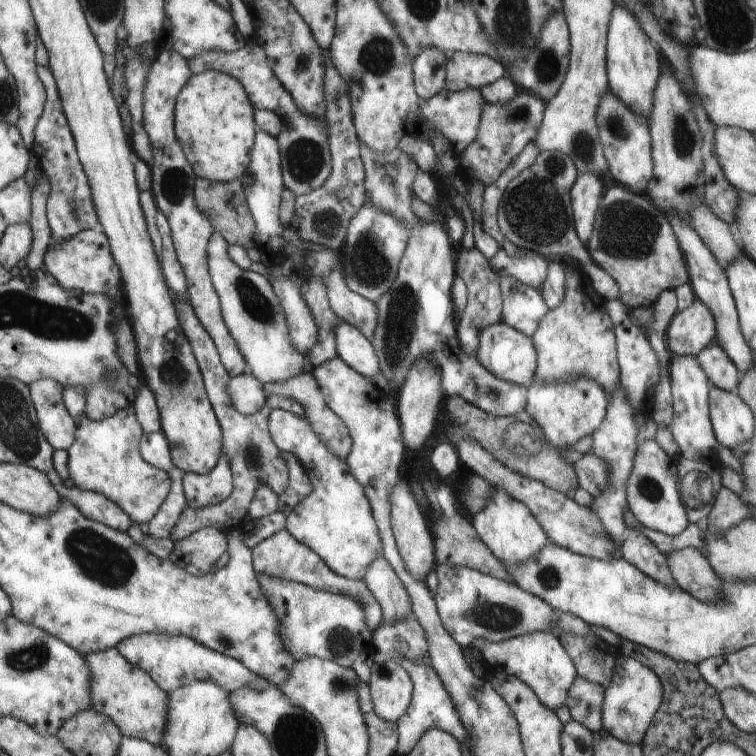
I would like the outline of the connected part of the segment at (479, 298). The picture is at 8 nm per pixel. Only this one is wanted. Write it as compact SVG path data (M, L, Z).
M463 248L457 256L457 264L455 264L455 274L465 282L467 286L467 306L459 318L457 324L457 336L463 344L463 350L475 352L477 350L477 342L479 342L479 332L495 322L501 320L503 316L503 294L501 294L501 276L497 272L491 270L489 266L489 258L477 248Z

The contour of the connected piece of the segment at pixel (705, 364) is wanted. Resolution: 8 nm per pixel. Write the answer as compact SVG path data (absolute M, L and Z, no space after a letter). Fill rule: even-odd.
M717 344L703 348L695 356L695 360L703 368L703 372L709 378L713 388L719 388L723 392L735 392L737 386L741 384L741 378L743 378L741 370L733 364L733 360L727 356L727 352L723 348L719 348Z

